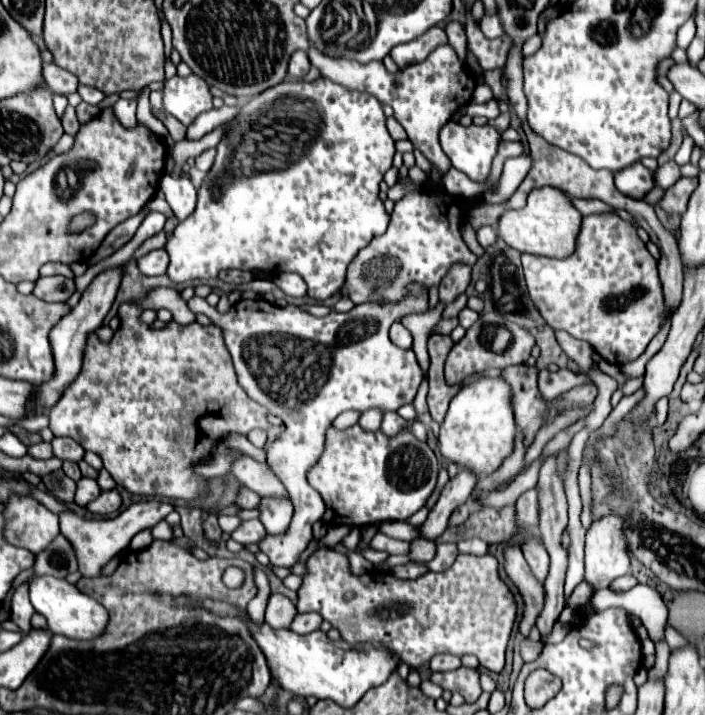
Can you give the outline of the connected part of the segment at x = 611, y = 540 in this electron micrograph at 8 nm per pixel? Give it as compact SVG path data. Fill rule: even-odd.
M608 515L592 523L586 533L586 581L592 591L610 587L616 577L630 571L622 523L618 515Z

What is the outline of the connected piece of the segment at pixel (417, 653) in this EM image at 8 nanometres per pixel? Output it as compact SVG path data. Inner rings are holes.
M318 549L308 559L308 573L298 591L298 611L318 611L332 627L340 629L342 639L350 645L372 643L390 647L406 665L422 667L438 653L450 655L476 655L480 665L500 673L504 667L504 651L516 621L516 599L510 587L498 573L494 555L458 555L454 565L442 573L426 573L414 581L398 579L390 571L370 571L364 575L350 573L346 555L334 549Z

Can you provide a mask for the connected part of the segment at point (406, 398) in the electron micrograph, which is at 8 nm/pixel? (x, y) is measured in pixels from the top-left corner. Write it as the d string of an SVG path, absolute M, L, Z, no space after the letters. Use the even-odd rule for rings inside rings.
M412 283L400 301L362 303L348 313L330 311L326 317L312 317L294 305L276 307L264 299L242 299L224 315L196 295L188 305L192 311L210 317L210 321L222 329L224 345L238 373L238 383L250 399L270 409L270 413L280 417L286 425L284 435L280 435L266 453L270 469L284 483L294 503L294 517L288 531L264 535L258 547L268 555L270 565L290 569L308 547L312 525L320 521L326 511L322 497L306 481L306 471L322 455L324 435L330 423L348 409L366 411L378 407L382 411L396 411L412 403L420 387L422 369L414 351L396 347L388 337L388 329L408 313L428 311L428 291L424 285Z

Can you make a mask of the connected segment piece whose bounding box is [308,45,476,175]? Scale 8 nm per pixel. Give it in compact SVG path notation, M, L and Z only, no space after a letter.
M450 45L436 47L426 61L414 63L410 67L398 69L396 73L388 73L382 61L370 61L370 63L358 63L352 59L332 59L322 55L318 49L308 49L310 63L320 69L322 77L332 79L334 83L340 83L348 89L358 89L374 95L380 103L390 105L394 109L396 121L406 129L408 139L412 145L444 175L452 163L446 157L446 153L440 147L438 133L448 123L448 119L464 109L472 101L472 93L476 87L474 75L466 69L466 65L458 59L456 51Z

